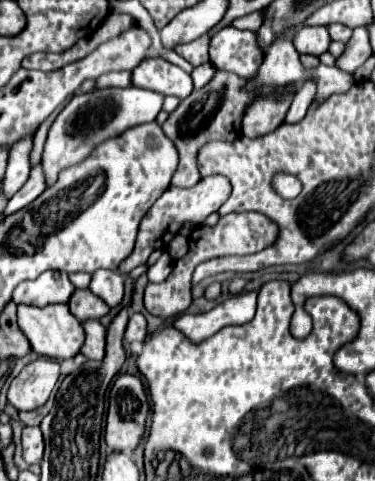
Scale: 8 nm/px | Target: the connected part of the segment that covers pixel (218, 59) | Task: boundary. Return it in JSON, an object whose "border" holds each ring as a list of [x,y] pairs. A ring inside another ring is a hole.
{"border":[[[232,26],[222,28],[212,38],[210,62],[218,70],[238,72],[244,78],[254,76],[262,62],[262,50],[256,44],[256,34],[250,30],[236,30]]]}

